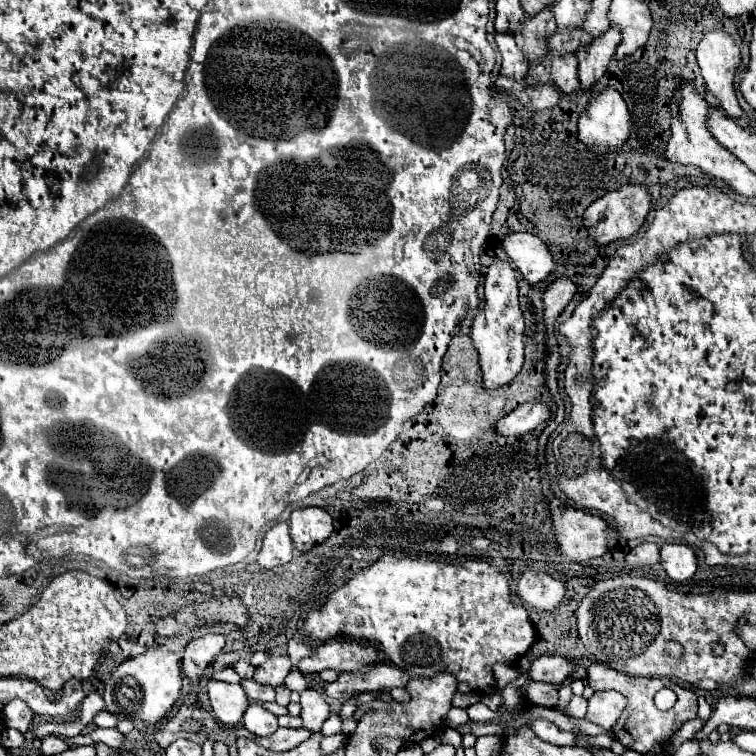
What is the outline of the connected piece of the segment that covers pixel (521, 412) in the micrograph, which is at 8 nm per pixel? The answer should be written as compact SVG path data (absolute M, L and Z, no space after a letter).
M532 398L518 408L514 408L510 414L506 414L496 424L496 432L504 436L518 436L532 432L538 424L546 422L550 418L550 404L542 402L538 398Z

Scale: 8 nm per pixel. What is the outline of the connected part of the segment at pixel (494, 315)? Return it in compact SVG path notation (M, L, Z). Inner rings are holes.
M494 260L488 266L484 282L486 306L472 322L472 340L480 354L480 368L486 388L498 388L508 384L524 364L524 314L518 304L516 272L508 260Z

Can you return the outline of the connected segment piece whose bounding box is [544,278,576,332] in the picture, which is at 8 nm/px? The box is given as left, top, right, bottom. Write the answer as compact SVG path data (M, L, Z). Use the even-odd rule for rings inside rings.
M558 278L548 286L548 290L544 292L544 322L548 332L554 332L556 318L568 306L574 294L576 294L576 284L566 278Z

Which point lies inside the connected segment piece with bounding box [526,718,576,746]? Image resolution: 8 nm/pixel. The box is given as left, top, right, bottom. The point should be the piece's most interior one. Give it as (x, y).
(542, 728)

